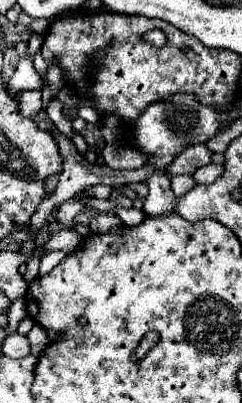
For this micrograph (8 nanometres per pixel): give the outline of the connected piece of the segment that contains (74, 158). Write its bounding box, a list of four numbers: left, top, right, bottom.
[32,109,150,229]

